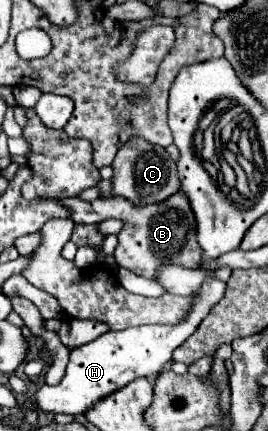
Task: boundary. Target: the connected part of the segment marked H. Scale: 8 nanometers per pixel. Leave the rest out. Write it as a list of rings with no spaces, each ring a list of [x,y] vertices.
[[[207,280],[203,290],[199,290],[199,300],[179,326],[137,326],[119,332],[107,332],[89,344],[71,350],[67,372],[57,386],[41,386],[35,394],[37,408],[53,414],[83,414],[95,400],[119,390],[119,386],[131,382],[137,376],[155,376],[171,360],[171,352],[181,346],[199,326],[199,322],[209,314],[209,310],[223,298],[225,284],[219,280]]]

